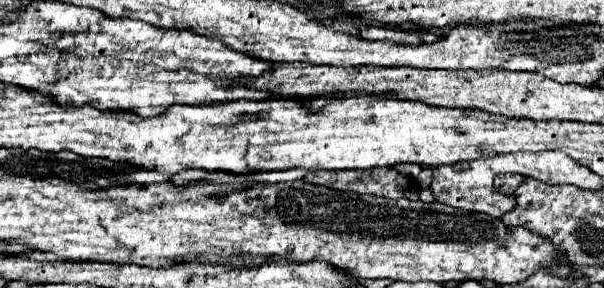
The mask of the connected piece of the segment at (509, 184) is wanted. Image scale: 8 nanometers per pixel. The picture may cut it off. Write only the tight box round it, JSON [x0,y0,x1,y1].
[494,175,524,195]

